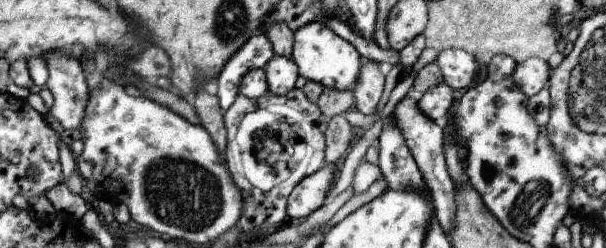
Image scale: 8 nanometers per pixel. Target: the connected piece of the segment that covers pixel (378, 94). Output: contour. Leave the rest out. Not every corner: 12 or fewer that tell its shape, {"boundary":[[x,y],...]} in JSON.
{"boundary":[[363,59],[352,90],[363,114],[375,112],[385,76]]}

